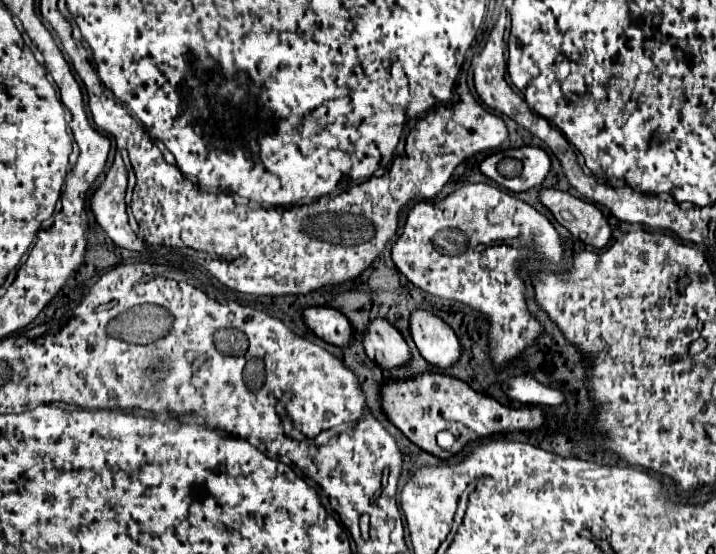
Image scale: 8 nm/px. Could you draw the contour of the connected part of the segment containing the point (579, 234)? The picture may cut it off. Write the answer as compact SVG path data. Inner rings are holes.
M543 188L539 192L539 202L551 210L561 226L565 226L575 238L583 240L585 244L603 248L609 242L611 228L595 204L555 188Z

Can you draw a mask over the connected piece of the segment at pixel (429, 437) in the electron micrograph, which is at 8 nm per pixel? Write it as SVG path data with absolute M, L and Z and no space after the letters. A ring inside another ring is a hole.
M423 372L407 380L387 380L379 394L387 420L397 426L413 444L435 454L437 458L449 458L449 454L443 452L435 440L437 432L441 430L451 432L461 450L475 438L491 436L501 430L533 430L545 424L545 416L539 408L505 408L497 400L475 392L467 382L441 372Z

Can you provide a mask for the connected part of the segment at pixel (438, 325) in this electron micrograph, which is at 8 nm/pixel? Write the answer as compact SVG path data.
M413 310L409 318L409 330L415 346L429 364L437 368L449 368L459 360L461 346L455 332L433 312Z

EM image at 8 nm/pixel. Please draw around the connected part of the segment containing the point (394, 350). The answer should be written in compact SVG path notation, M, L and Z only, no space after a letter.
M381 316L367 322L363 332L363 348L383 370L393 370L411 358L409 346L399 330Z

